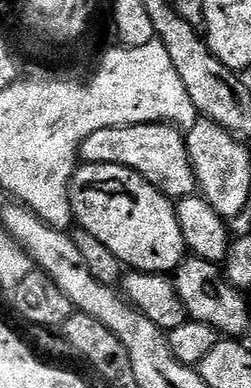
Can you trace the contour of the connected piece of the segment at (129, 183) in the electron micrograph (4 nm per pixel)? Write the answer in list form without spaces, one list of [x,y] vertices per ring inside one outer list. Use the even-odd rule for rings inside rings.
[[[81,163],[72,174],[72,182],[68,186],[68,201],[72,204],[75,223],[94,234],[94,238],[98,238],[98,242],[102,242],[102,246],[106,246],[106,250],[110,250],[110,254],[114,254],[121,265],[129,269],[172,274],[186,258],[182,226],[178,226],[175,203],[146,178],[124,164]]]

